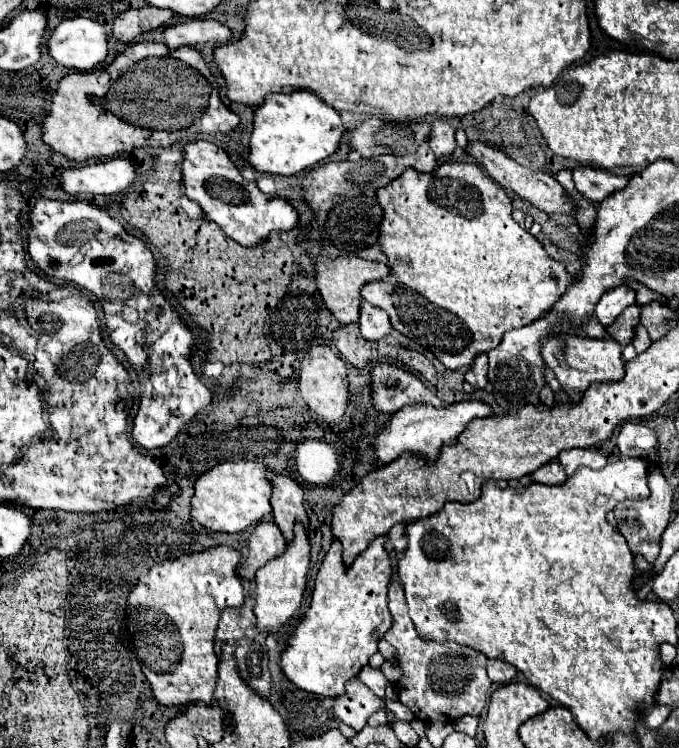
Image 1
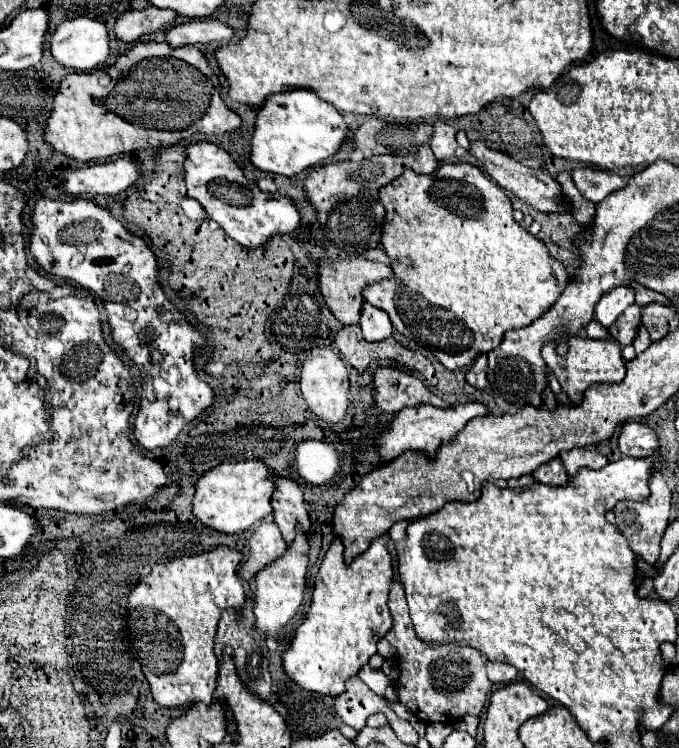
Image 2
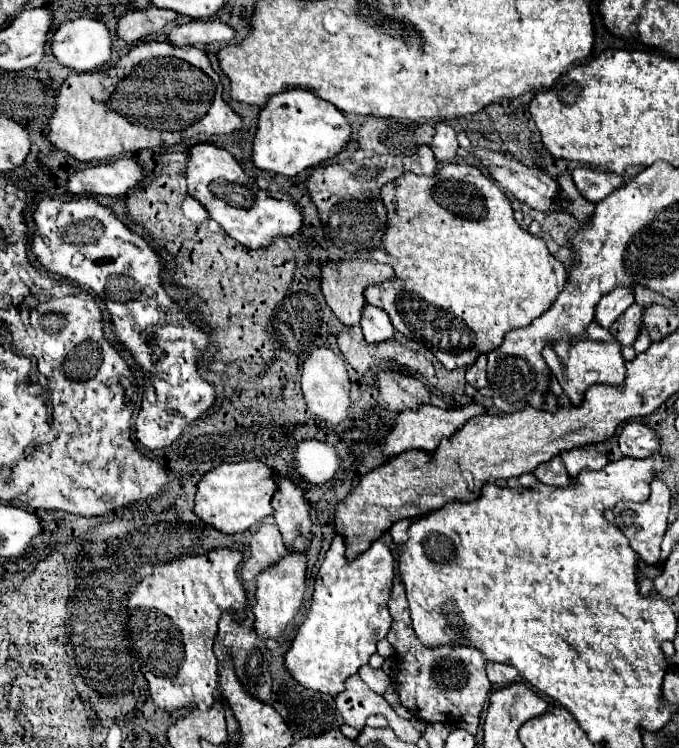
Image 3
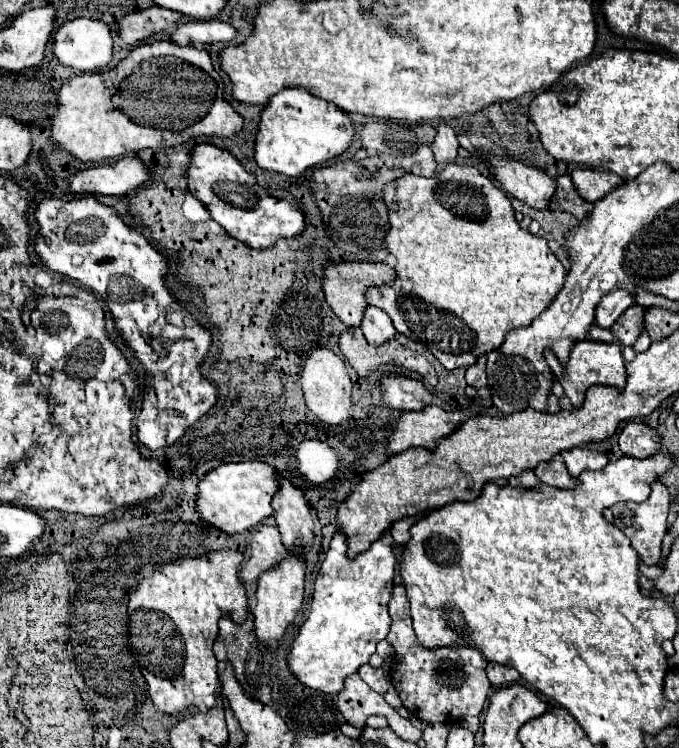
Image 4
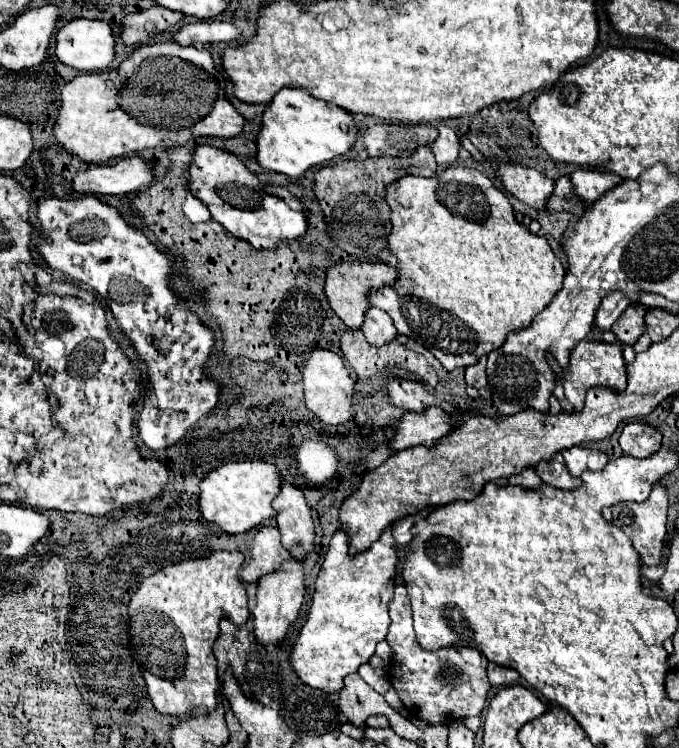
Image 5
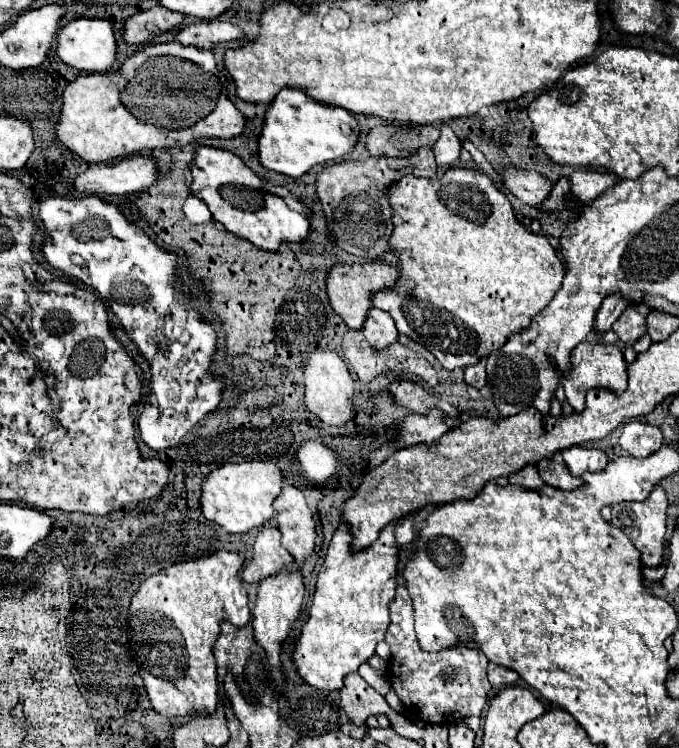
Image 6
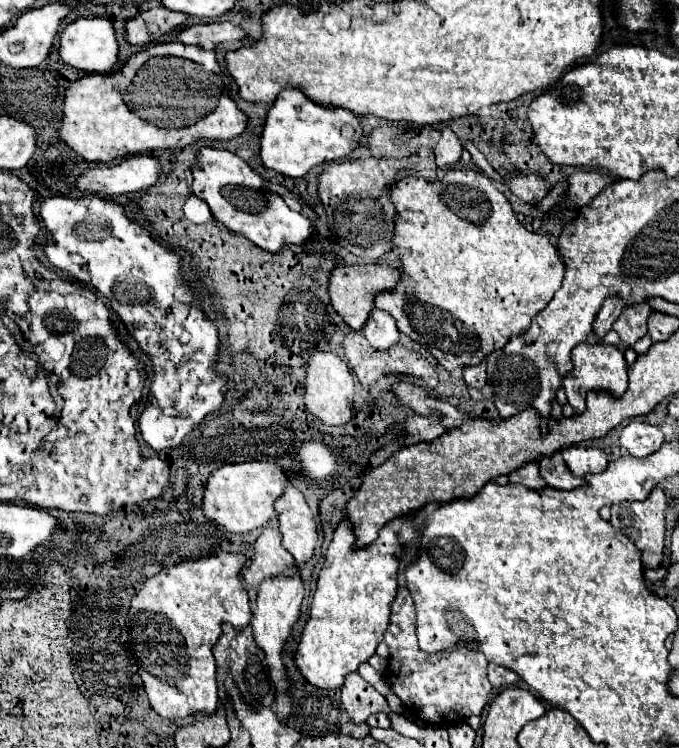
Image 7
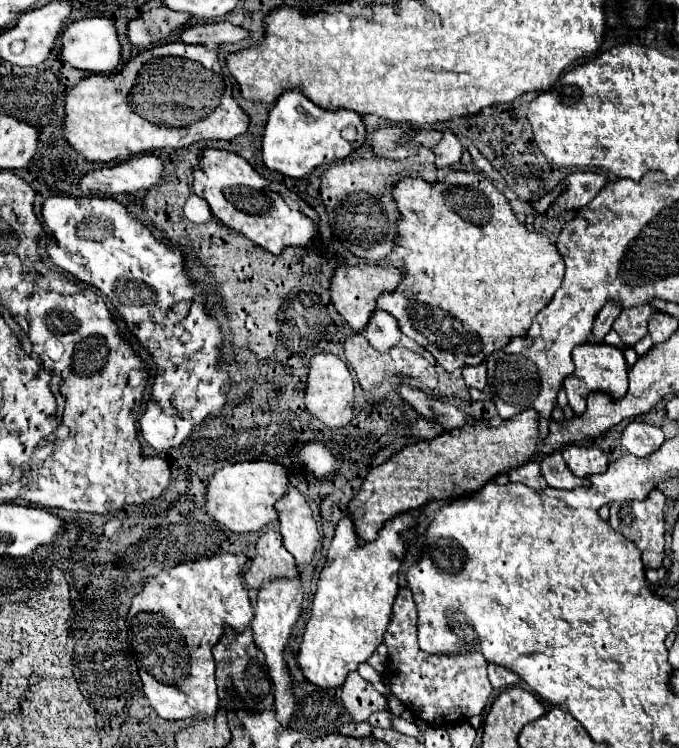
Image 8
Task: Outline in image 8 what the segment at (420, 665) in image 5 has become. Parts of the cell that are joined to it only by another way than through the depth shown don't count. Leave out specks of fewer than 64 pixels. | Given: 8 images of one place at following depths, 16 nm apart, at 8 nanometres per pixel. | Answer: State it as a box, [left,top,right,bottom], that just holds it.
[384,586,492,726]

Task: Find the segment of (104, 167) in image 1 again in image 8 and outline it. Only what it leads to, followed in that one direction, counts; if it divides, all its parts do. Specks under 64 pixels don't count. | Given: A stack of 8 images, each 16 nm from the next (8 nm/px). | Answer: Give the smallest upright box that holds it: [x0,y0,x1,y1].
[78,154,162,196]

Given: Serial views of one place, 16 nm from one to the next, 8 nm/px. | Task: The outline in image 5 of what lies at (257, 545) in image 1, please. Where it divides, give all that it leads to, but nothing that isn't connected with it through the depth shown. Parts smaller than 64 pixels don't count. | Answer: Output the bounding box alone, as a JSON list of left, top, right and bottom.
[240,524,290,582]

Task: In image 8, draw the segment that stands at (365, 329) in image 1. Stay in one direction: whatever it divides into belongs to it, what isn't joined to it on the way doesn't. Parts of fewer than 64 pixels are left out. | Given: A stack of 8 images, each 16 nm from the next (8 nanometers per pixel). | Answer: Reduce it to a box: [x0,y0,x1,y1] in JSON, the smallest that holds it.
[364,310,402,352]

